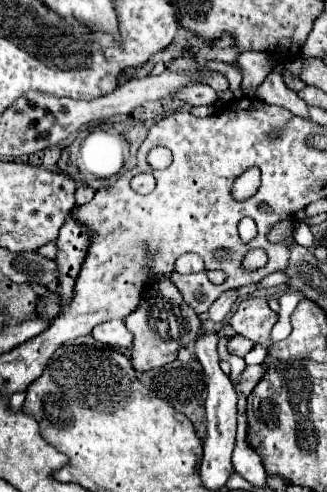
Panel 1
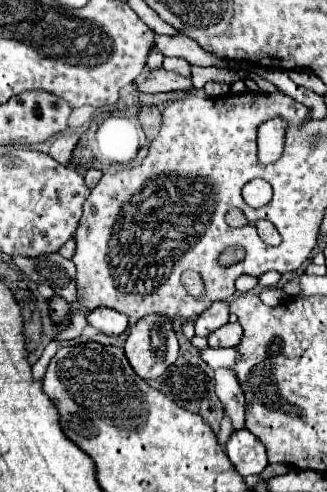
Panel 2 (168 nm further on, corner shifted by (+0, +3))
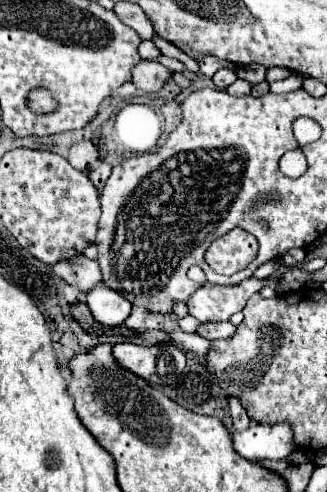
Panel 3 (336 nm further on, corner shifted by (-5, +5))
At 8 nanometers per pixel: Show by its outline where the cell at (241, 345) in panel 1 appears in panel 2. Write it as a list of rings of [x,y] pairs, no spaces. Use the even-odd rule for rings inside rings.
[[[228,322],[208,336],[208,344],[212,348],[234,348],[240,342],[240,338],[242,338],[242,326]]]

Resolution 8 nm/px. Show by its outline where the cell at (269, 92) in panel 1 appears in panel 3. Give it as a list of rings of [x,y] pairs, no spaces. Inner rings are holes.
[[[251,64],[247,68],[237,68],[237,78],[247,80],[249,84],[261,84],[266,81],[267,69],[259,64]]]

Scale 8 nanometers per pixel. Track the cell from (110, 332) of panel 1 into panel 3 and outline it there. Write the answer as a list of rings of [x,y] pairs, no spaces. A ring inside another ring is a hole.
[[[103,284],[91,290],[85,302],[93,318],[105,326],[121,326],[131,314],[131,302],[121,298],[121,294],[115,294],[115,290],[107,290]]]

